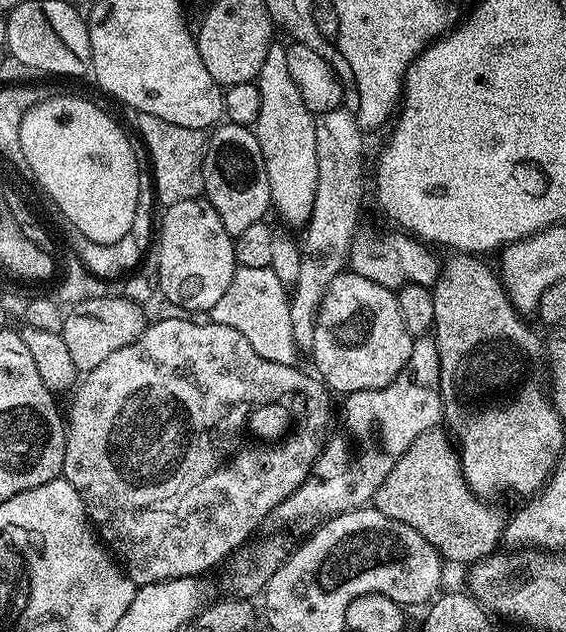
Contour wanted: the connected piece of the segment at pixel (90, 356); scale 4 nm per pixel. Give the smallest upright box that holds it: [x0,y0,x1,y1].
[60,298,147,372]

